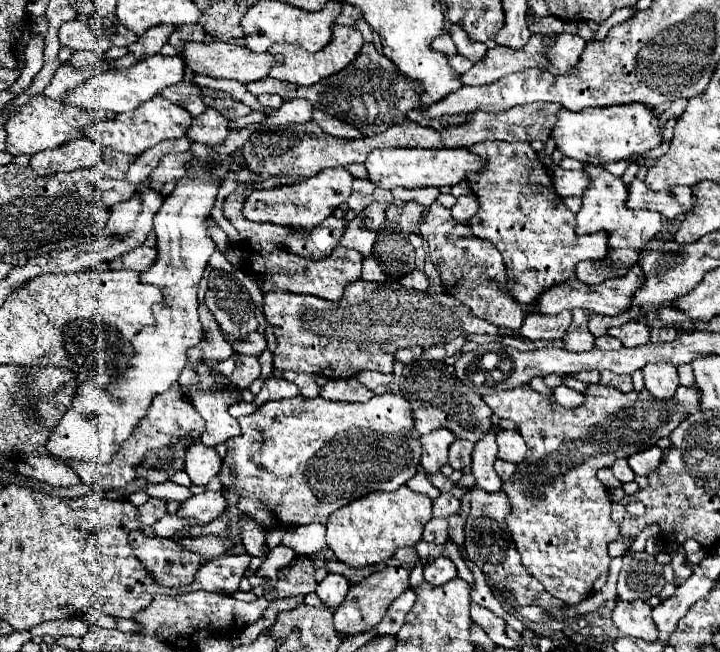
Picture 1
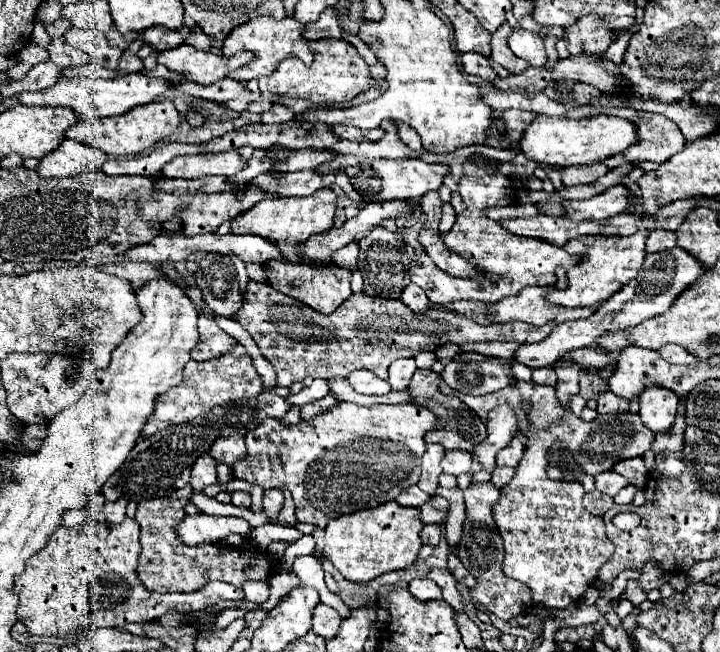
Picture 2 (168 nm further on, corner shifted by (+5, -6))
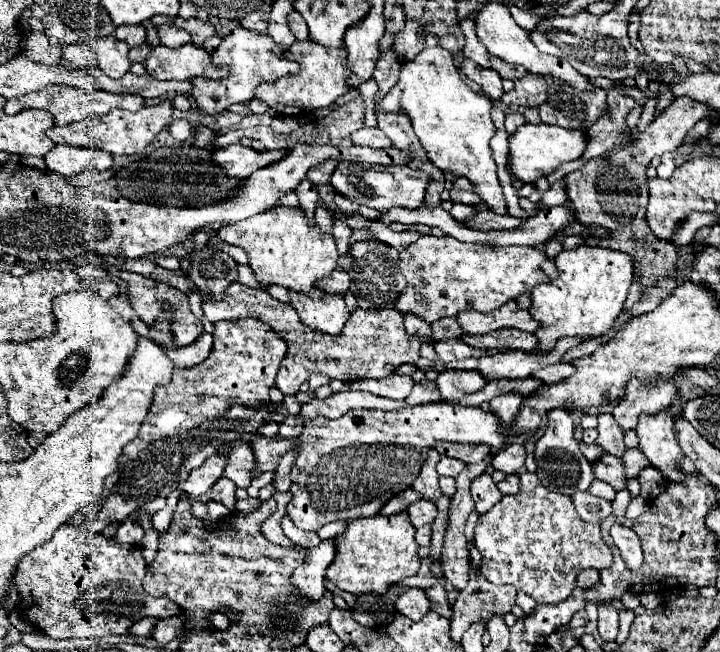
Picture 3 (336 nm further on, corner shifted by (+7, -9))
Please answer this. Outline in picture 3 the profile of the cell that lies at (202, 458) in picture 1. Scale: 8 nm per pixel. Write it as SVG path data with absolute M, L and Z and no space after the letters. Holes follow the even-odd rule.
M211 456L207 458L199 468L195 468L189 478L179 484L177 492L187 492L189 496L201 496L205 494L221 476L223 476L223 468L225 468L227 460L223 456Z

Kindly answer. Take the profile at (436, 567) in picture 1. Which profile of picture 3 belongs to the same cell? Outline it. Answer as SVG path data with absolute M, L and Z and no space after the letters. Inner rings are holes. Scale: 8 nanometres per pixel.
M409 588L407 592L403 592L397 598L395 608L397 608L397 612L401 612L407 618L411 618L413 622L419 622L431 610L431 602L429 602L425 590Z

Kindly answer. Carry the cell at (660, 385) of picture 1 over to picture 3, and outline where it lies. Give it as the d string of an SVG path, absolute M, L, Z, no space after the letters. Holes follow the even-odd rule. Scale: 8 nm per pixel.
M663 410L659 416L639 416L637 436L651 466L659 468L667 480L679 482L683 472L677 468L677 460L683 458L683 452L675 440L675 414L671 410Z

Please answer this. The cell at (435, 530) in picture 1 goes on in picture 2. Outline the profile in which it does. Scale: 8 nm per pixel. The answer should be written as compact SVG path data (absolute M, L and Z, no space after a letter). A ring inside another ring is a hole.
M425 525L423 531L421 531L421 539L423 539L425 545L435 547L439 543L439 537L441 537L441 527L439 525Z

